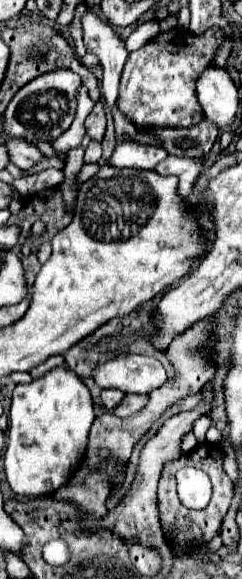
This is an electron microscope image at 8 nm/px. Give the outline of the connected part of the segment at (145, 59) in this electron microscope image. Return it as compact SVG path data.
M210 28L202 36L194 36L188 30L170 30L164 34L158 34L154 40L144 44L140 50L132 52L128 56L128 62L122 72L122 82L120 82L120 110L122 114L134 122L136 126L176 126L176 128L186 128L194 126L202 120L202 108L196 98L196 80L200 72L212 64L214 54L224 40L224 32L220 28Z

